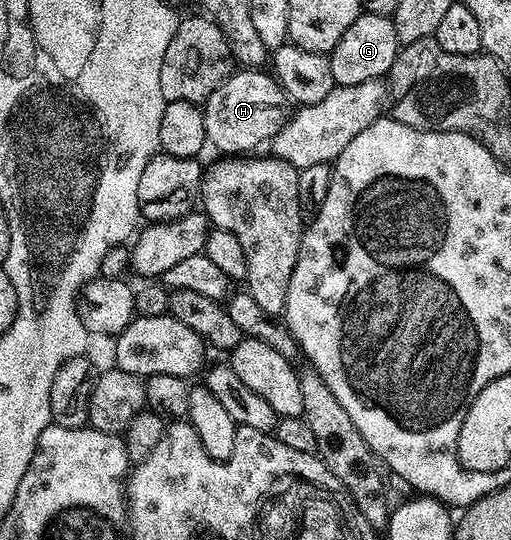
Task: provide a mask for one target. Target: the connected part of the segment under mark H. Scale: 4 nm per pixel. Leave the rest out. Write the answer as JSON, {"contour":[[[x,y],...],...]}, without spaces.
{"contour":[[[238,71],[242,73],[231,72],[226,78],[222,85],[218,89],[212,91],[210,97],[204,102],[204,127],[206,128],[206,140],[211,146],[215,145],[222,153],[244,153],[240,155],[246,155],[249,149],[254,149],[257,145],[265,146],[269,142],[271,137],[277,135],[282,130],[282,126],[286,124],[288,120],[288,98],[285,93],[282,92],[282,88],[278,85],[277,81],[274,80],[273,76],[266,71]]]}

